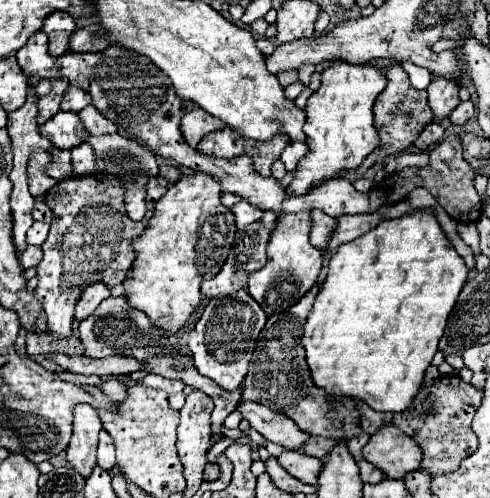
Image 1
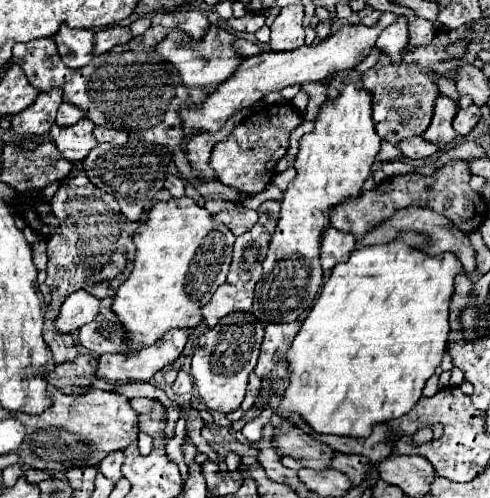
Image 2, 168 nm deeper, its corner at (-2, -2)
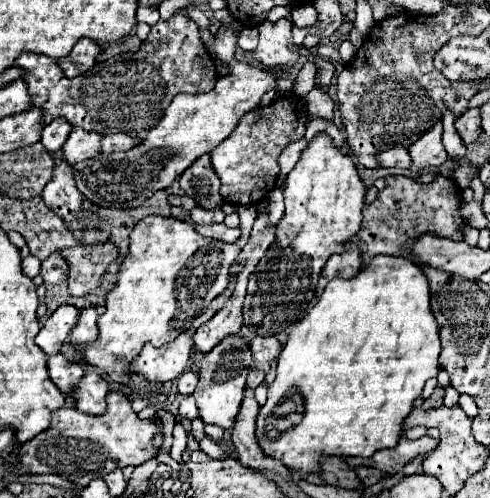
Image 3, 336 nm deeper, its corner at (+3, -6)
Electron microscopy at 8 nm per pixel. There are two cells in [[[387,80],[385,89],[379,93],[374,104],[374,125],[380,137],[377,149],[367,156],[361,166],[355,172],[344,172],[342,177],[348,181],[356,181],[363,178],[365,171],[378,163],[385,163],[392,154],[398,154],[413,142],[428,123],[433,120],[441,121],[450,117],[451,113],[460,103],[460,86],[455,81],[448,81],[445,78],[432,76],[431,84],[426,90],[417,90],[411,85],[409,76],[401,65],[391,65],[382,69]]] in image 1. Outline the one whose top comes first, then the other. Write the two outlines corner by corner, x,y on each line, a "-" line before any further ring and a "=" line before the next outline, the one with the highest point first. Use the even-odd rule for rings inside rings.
391,65
382,69
384,77
387,80
385,89
379,93
374,104
374,125
380,137
380,143
377,149
367,156
361,166
355,172
344,172
342,177
347,178
348,181
356,181
356,179
363,178
365,171
371,166
378,163
385,163
392,154
398,154
413,142
428,123
434,120
433,112
428,104
428,94
426,90
417,90
411,85
409,76
401,65
=
432,76
431,84
427,87
428,104
434,115
434,120
441,121
450,117
460,103
460,86
455,81

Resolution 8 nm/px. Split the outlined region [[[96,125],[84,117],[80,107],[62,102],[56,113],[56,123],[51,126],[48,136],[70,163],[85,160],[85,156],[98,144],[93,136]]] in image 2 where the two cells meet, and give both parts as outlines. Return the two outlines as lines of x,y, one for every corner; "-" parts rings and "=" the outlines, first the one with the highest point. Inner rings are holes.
62,102
56,113
56,123
62,127
68,127
78,123
83,116
83,110
80,110
80,107
72,106
72,103
=
83,116
78,123
68,127
53,124
47,135
51,137
61,155
70,163
74,163
85,160
85,156
98,144
93,136
95,127
90,119

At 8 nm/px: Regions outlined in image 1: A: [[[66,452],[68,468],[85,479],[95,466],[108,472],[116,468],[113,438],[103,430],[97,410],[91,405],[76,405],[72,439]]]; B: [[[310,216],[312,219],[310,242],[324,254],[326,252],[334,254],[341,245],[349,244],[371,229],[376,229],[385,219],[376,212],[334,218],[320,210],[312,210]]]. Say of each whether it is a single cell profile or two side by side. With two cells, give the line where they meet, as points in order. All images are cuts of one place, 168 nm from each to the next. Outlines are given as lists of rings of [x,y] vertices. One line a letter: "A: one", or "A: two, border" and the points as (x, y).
A: two, border (102, 429), (97, 436), (96, 456), (98, 465)
B: two, border (337, 218), (336, 226), (327, 243), (328, 251)

